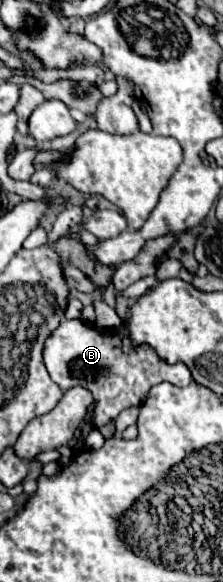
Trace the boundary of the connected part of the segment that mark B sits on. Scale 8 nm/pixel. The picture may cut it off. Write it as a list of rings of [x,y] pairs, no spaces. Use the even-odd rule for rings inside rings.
[[[64,320],[48,336],[42,358],[48,374],[62,390],[84,386],[94,394],[94,426],[102,426],[108,420],[114,420],[122,410],[130,406],[140,406],[146,400],[148,390],[160,382],[172,382],[180,388],[190,384],[190,372],[182,362],[170,366],[162,362],[150,346],[132,346],[126,324],[114,336],[104,336],[84,320]]]

